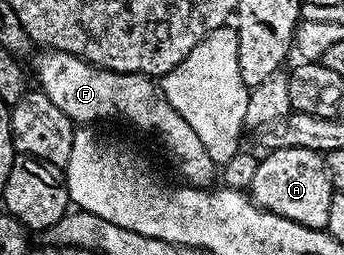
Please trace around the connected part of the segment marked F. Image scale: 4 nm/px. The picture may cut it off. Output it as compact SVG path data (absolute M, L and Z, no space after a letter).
M43 48L38 52L40 54L35 58L35 74L33 70L34 81L35 78L39 81L38 89L41 93L49 96L49 100L53 100L53 104L57 104L57 108L61 108L61 112L65 112L65 116L71 119L72 123L95 124L91 122L103 122L106 118L116 118L119 122L128 122L129 125L136 126L137 129L144 130L147 134L156 134L159 137L160 144L167 149L168 156L175 161L175 166L179 169L180 176L183 177L180 179L184 183L207 188L214 183L211 182L214 178L216 181L217 165L201 144L201 140L197 138L197 133L193 132L193 128L174 110L172 104L169 104L169 100L159 90L158 85L148 75L118 74L112 70L100 70L92 62L60 50Z

